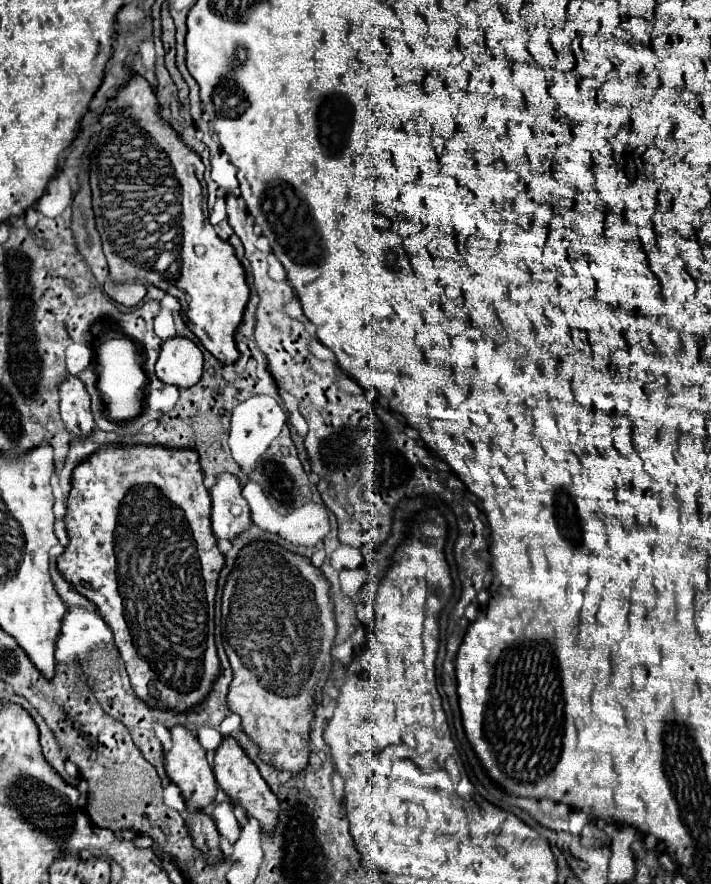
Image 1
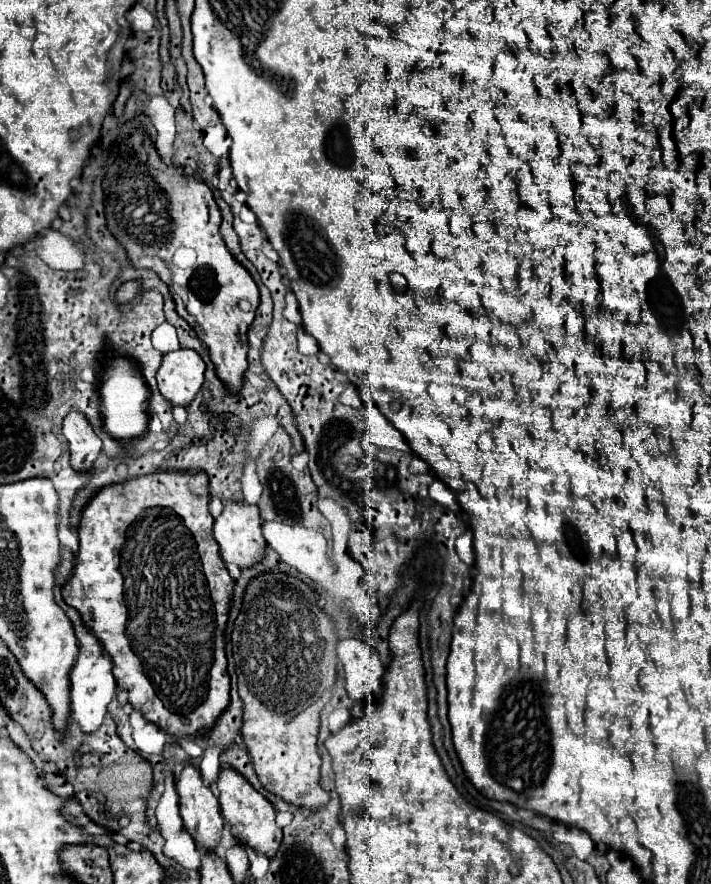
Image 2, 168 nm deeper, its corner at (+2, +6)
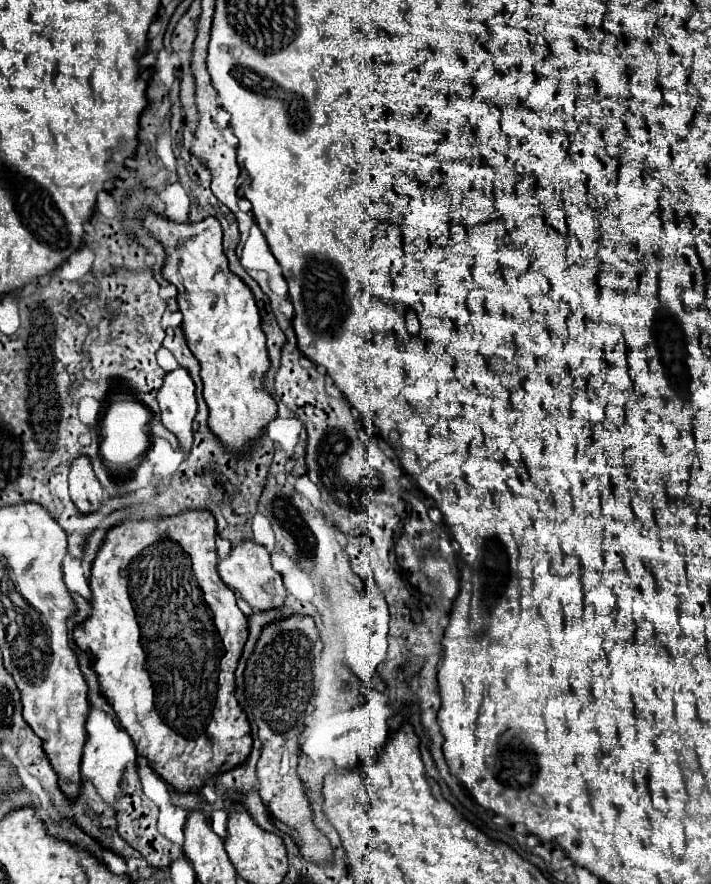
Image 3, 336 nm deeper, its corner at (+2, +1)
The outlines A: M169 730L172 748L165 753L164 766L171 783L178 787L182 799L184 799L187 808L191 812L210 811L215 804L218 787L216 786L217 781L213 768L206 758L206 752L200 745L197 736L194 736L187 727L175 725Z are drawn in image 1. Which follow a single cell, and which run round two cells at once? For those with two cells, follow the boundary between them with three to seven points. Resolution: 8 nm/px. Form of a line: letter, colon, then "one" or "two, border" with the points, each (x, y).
A: one

